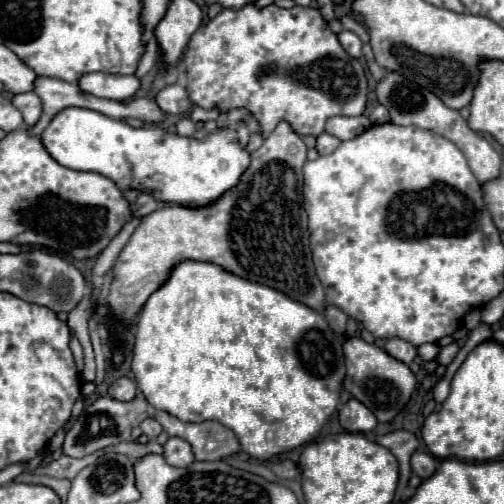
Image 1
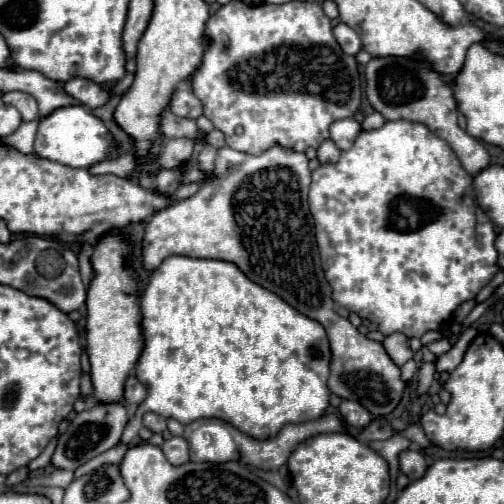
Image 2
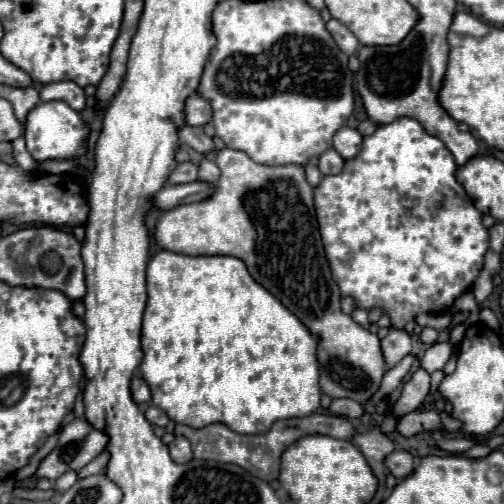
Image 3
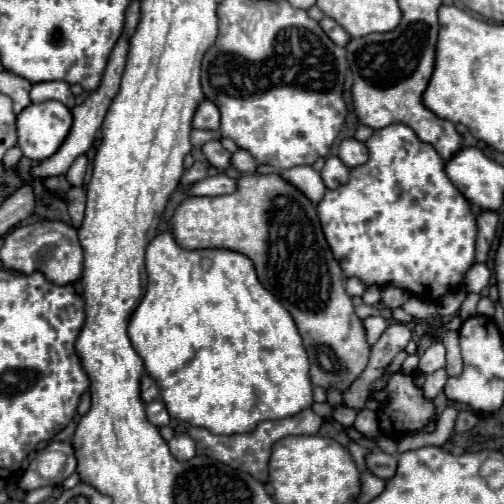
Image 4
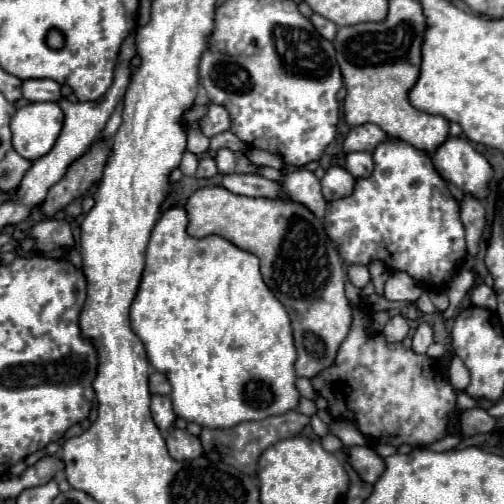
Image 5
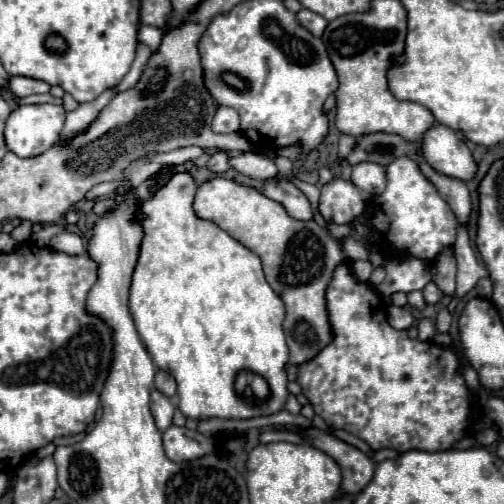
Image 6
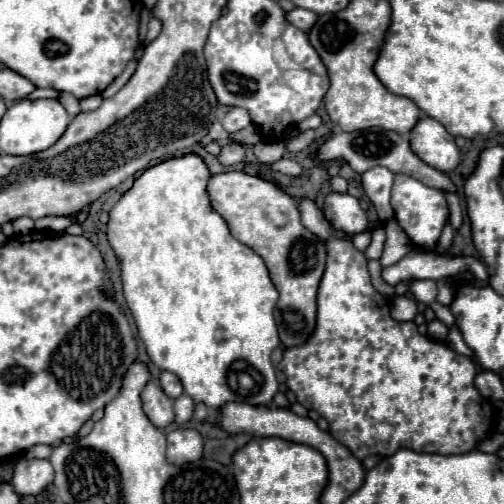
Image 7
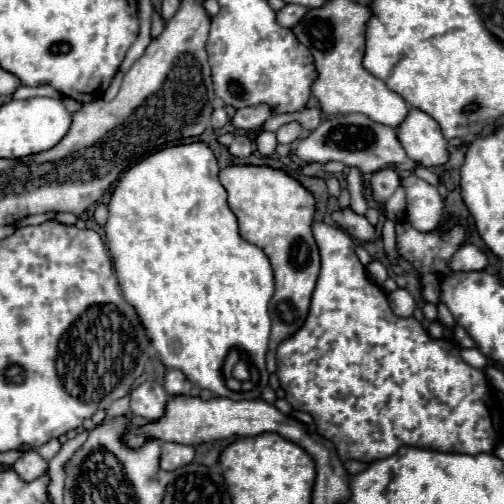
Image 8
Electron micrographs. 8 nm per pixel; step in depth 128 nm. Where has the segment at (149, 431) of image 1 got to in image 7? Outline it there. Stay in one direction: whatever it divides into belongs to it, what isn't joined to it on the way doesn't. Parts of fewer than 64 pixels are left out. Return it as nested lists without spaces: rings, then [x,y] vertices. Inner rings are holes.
[[[150,380],[146,388],[142,390],[142,402],[144,402],[144,412],[150,418],[150,422],[158,428],[166,428],[174,420],[172,412],[172,398],[168,398],[160,384]]]

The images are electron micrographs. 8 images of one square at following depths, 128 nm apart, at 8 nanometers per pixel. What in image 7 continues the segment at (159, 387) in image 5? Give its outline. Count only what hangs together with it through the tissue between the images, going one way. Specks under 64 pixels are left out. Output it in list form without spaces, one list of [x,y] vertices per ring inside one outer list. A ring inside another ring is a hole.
[[[160,372],[158,382],[160,382],[160,386],[162,386],[162,390],[164,390],[166,396],[178,398],[182,394],[182,384],[180,384],[180,380],[178,380],[176,374],[172,374],[172,372]]]

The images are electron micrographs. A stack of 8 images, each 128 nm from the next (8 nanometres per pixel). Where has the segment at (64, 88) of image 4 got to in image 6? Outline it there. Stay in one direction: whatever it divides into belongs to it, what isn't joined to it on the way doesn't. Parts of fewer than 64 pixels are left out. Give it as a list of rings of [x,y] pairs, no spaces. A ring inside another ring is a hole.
[[[14,76],[10,78],[10,92],[14,92],[16,96],[30,96],[30,94],[46,94],[50,90],[48,82],[42,80],[34,80],[34,78],[26,78],[26,76]]]

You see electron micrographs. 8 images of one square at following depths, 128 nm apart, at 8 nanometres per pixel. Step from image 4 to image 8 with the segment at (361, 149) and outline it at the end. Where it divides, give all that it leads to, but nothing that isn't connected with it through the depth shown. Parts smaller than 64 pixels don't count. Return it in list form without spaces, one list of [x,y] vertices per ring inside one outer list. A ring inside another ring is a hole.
[[[382,168],[372,174],[370,178],[370,190],[372,198],[384,206],[384,202],[394,194],[394,190],[400,186],[400,176],[394,168]]]

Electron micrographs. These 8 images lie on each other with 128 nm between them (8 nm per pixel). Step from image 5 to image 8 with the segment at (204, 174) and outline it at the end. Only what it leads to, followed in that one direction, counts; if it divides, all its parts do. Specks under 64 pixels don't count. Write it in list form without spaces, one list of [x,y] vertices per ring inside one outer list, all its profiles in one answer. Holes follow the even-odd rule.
[[[240,134],[240,136],[236,136],[236,138],[232,140],[232,144],[228,146],[228,150],[230,150],[230,154],[236,156],[236,158],[246,158],[246,156],[250,156],[250,152],[252,152],[252,140],[250,140],[246,134]]]

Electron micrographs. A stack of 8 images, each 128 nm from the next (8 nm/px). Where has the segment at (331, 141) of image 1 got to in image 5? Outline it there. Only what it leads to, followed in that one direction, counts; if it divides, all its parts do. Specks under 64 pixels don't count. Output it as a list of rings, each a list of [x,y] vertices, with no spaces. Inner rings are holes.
[[[330,166],[322,178],[322,194],[328,202],[350,196],[354,190],[354,182],[356,180],[348,170],[344,170],[342,166]]]

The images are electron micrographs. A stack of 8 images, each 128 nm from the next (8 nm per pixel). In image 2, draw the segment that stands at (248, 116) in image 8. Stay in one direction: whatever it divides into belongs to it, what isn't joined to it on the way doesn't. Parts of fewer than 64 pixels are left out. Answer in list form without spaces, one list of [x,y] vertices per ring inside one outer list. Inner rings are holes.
[[[176,90],[170,98],[170,110],[176,114],[176,116],[182,116],[182,118],[192,118],[196,120],[200,114],[202,114],[202,104],[200,100],[196,100],[196,96],[192,94],[192,90]]]

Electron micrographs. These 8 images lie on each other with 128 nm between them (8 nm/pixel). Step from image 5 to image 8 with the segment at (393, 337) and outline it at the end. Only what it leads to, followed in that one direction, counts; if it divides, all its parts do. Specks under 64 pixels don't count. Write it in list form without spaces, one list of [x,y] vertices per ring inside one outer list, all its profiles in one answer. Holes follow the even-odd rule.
[[[394,290],[388,294],[388,302],[392,312],[396,312],[396,316],[412,316],[414,312],[414,298],[408,294],[408,290]]]

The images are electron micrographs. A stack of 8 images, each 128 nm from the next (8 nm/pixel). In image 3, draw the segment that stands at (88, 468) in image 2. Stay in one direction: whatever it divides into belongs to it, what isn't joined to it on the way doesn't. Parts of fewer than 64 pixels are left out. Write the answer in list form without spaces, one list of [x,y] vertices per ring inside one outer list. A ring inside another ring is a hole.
[[[66,472],[64,476],[60,476],[60,478],[56,480],[56,484],[54,484],[54,488],[58,490],[56,496],[60,496],[62,492],[66,492],[76,480],[78,480],[78,472]]]

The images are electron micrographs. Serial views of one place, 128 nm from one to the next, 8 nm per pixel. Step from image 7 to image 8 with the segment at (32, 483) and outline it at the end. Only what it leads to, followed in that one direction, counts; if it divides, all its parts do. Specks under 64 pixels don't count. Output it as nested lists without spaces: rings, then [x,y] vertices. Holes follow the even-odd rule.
[[[28,448],[26,454],[12,466],[12,470],[14,470],[24,482],[32,482],[32,480],[36,480],[36,478],[40,478],[40,476],[46,474],[48,462],[46,462],[36,450]]]

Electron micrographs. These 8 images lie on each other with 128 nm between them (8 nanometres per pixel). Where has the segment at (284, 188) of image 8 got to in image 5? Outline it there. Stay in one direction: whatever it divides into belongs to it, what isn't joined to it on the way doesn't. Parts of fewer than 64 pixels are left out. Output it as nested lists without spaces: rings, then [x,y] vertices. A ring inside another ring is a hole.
[[[222,186],[196,190],[184,204],[184,210],[188,214],[188,234],[190,236],[206,238],[206,236],[216,234],[216,236],[226,238],[234,246],[246,252],[252,252],[260,258],[260,272],[262,272],[266,286],[272,288],[272,294],[284,304],[292,320],[294,342],[298,350],[296,374],[304,378],[314,378],[324,368],[330,368],[332,364],[336,364],[336,352],[352,326],[352,306],[344,294],[342,260],[338,256],[336,246],[328,238],[322,220],[318,222],[318,218],[306,206],[290,198],[238,196],[238,194],[228,192]]]

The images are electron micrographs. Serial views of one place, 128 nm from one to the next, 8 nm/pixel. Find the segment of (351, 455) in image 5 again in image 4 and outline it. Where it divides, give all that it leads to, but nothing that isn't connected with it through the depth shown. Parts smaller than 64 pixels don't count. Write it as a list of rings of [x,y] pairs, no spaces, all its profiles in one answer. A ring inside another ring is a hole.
[[[370,452],[366,458],[366,464],[368,464],[368,470],[372,474],[376,474],[378,478],[390,480],[396,474],[398,458],[392,454],[386,454],[386,452]]]

